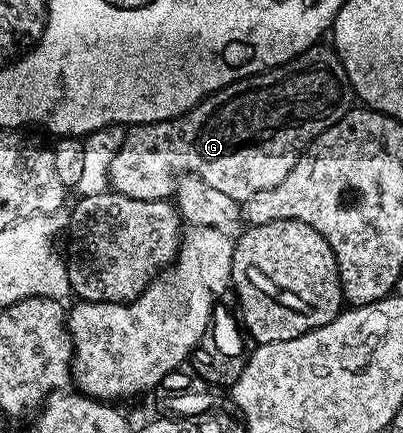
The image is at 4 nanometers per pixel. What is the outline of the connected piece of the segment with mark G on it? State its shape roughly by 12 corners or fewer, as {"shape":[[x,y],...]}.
{"shape":[[324,44],[142,122],[108,184],[242,204],[353,109]]}

